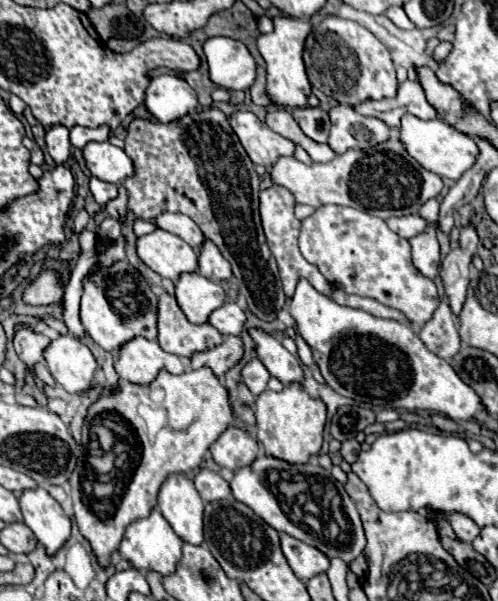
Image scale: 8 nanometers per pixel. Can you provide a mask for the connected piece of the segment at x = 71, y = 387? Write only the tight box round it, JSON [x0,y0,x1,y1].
[44,335,98,393]

